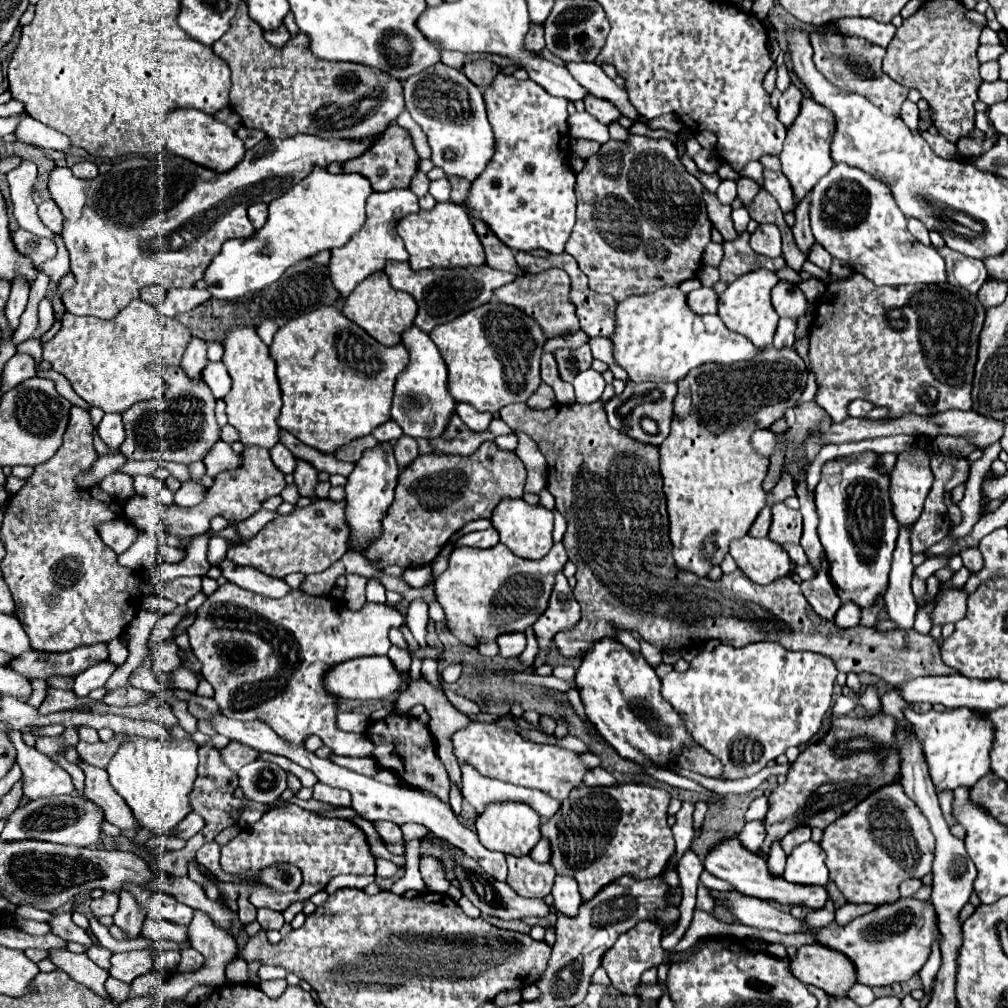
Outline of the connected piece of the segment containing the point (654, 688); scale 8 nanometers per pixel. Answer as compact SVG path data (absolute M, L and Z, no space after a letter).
M613 638L593 642L593 648L581 658L581 666L575 674L581 700L585 704L587 718L595 724L599 736L611 744L623 758L641 766L671 766L677 752L685 744L693 744L685 732L685 724L673 706L661 696L661 680L655 670L637 658Z

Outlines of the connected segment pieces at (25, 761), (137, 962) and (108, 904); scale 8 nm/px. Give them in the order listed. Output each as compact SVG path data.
M9 730L9 740L17 750L17 762L23 770L23 794L31 800L43 796L71 794L75 790L67 770L55 764L49 756L37 752L21 740L19 730Z
M155 948L113 954L109 974L123 982L133 982L137 976L143 976L153 970L157 954L159 954L159 950L155 950Z
M105 892L101 898L91 902L91 910L95 916L113 916L119 906L119 896L115 892Z

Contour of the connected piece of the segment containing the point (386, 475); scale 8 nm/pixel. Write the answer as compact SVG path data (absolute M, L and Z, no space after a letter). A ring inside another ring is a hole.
M381 442L375 448L369 448L363 452L359 462L355 462L355 470L351 472L347 486L345 486L345 502L347 502L347 524L351 528L351 540L357 542L363 550L369 546L373 538L381 534L381 518L385 516L385 510L393 502L393 490L397 484L399 466L393 456L393 446L389 442Z

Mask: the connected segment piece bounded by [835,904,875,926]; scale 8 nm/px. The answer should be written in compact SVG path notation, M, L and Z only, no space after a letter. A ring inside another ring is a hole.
M845 904L845 906L841 906L839 910L837 910L837 916L835 916L835 924L839 924L839 926L847 926L851 920L855 920L857 916L863 916L863 914L867 914L867 912L871 912L875 906L873 904Z

